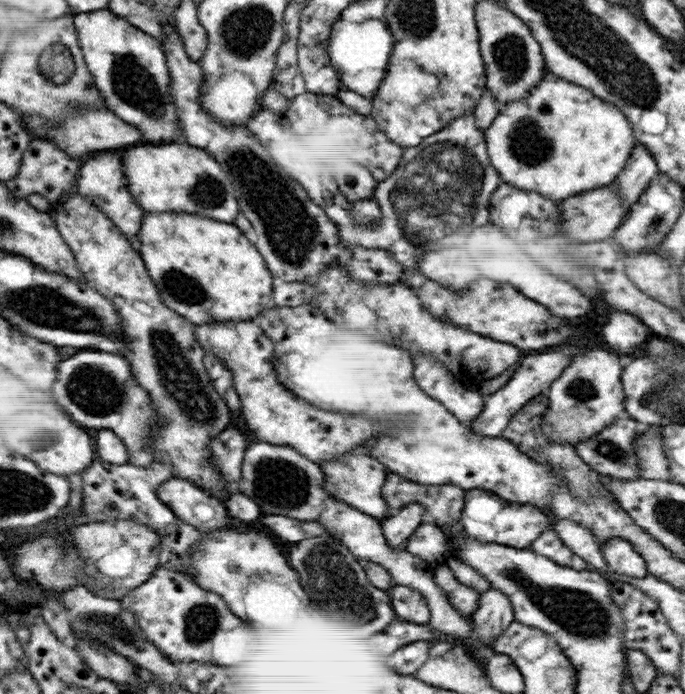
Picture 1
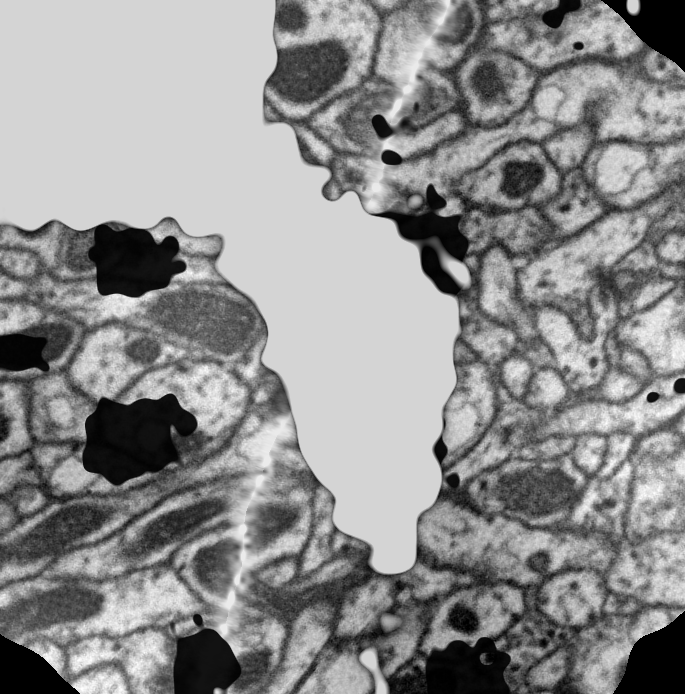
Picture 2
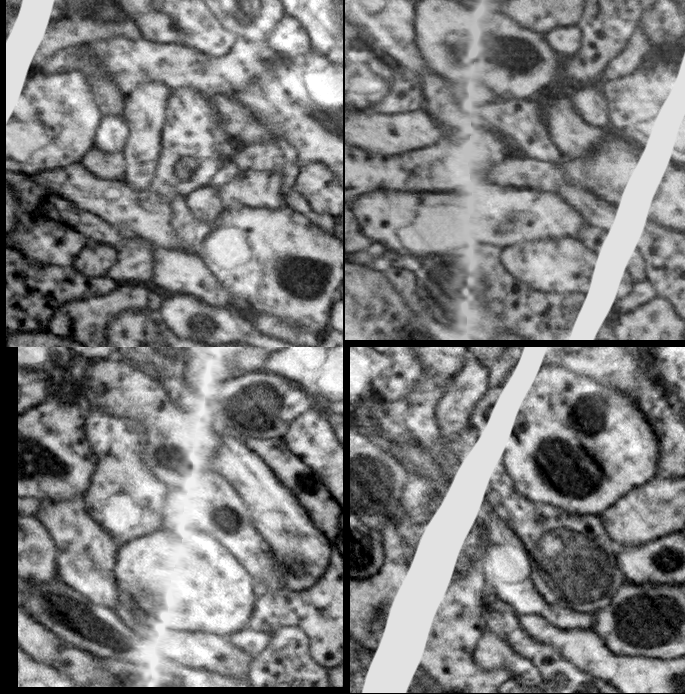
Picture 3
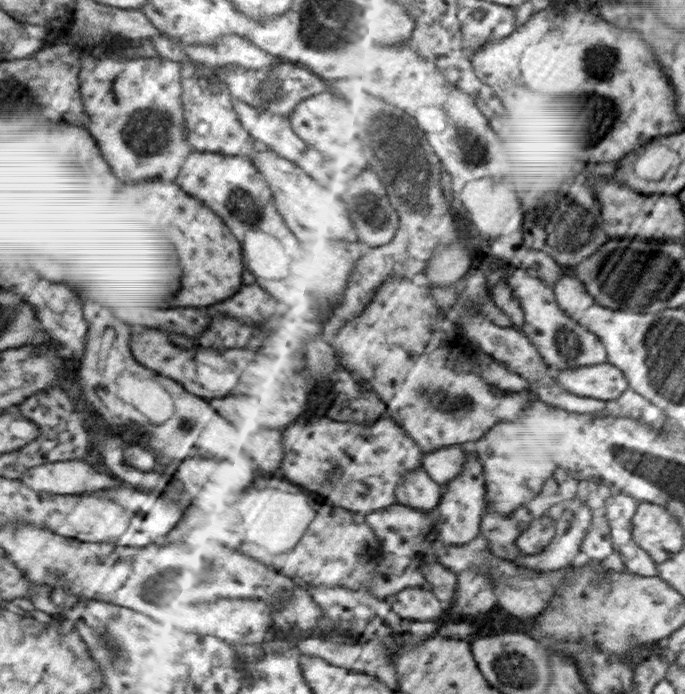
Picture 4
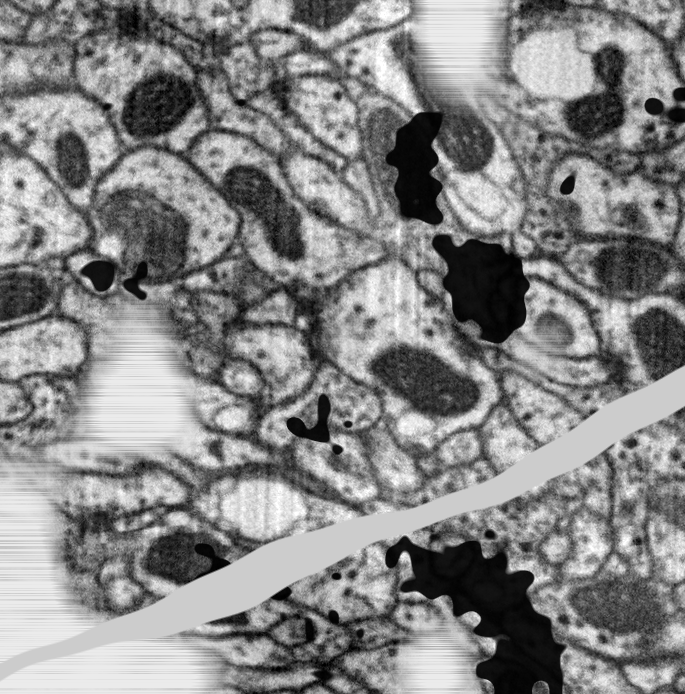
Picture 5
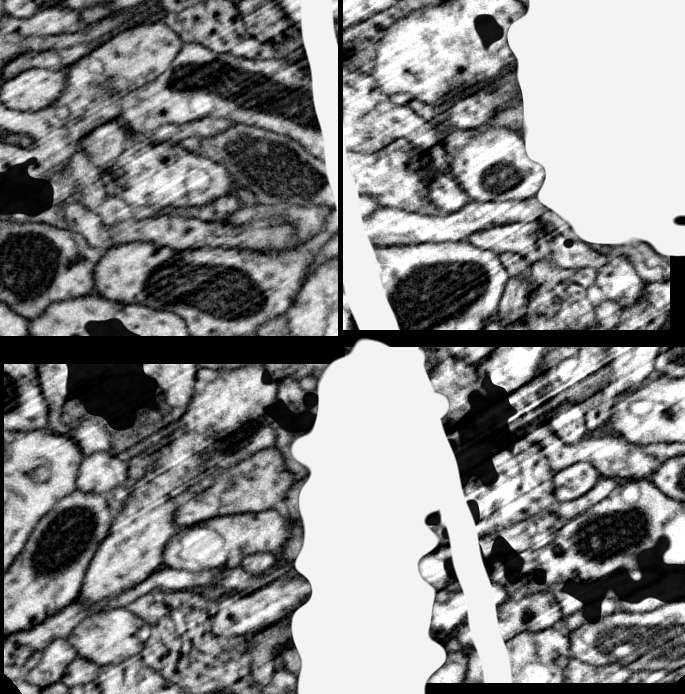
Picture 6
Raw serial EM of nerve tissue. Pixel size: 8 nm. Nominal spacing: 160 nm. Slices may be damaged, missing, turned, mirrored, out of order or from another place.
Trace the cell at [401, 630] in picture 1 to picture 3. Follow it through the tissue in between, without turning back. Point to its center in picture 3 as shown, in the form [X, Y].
[136, 264]

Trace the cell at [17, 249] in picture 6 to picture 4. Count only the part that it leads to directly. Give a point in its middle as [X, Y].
[135, 109]

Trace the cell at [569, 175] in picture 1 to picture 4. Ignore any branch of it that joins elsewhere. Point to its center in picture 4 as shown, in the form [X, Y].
[573, 83]

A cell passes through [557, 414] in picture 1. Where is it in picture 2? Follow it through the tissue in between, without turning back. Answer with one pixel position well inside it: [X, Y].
[522, 175]

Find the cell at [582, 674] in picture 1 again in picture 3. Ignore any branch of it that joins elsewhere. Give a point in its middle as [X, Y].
[276, 261]

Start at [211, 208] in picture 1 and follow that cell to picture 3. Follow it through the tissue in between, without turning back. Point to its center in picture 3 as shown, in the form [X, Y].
[201, 499]

